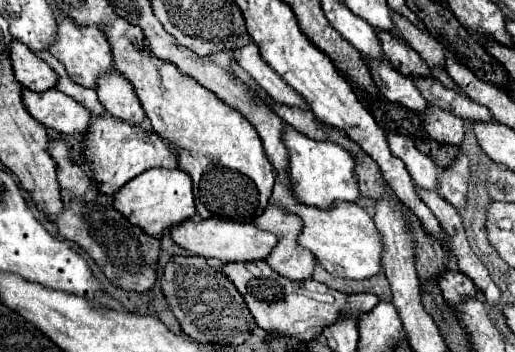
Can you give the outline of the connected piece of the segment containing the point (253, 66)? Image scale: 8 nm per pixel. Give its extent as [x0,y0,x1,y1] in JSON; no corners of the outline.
[235,43,309,109]

